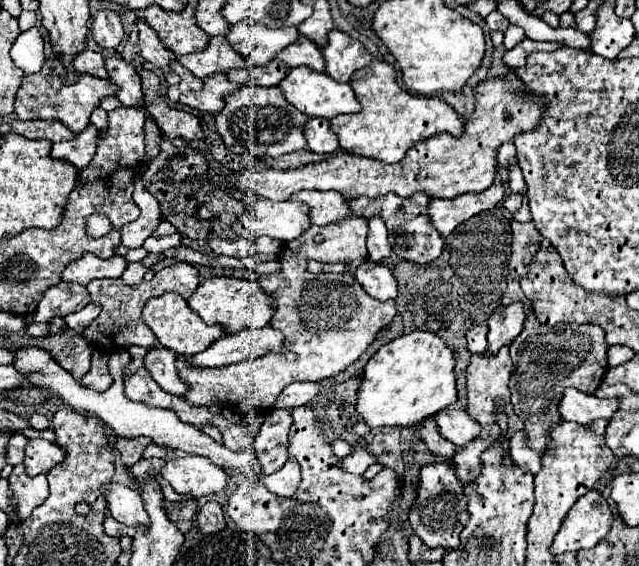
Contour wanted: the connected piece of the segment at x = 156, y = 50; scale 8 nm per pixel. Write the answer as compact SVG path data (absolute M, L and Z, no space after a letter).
M142 18L136 20L136 26L138 26L138 40L140 40L140 42L138 42L138 44L140 44L140 54L142 54L150 64L154 64L156 68L160 68L160 70L164 72L168 84L176 84L176 82L178 82L178 76L176 76L176 74L170 70L170 66L168 66L170 60L174 60L176 56L160 44L156 32L152 32L152 28L150 28Z

